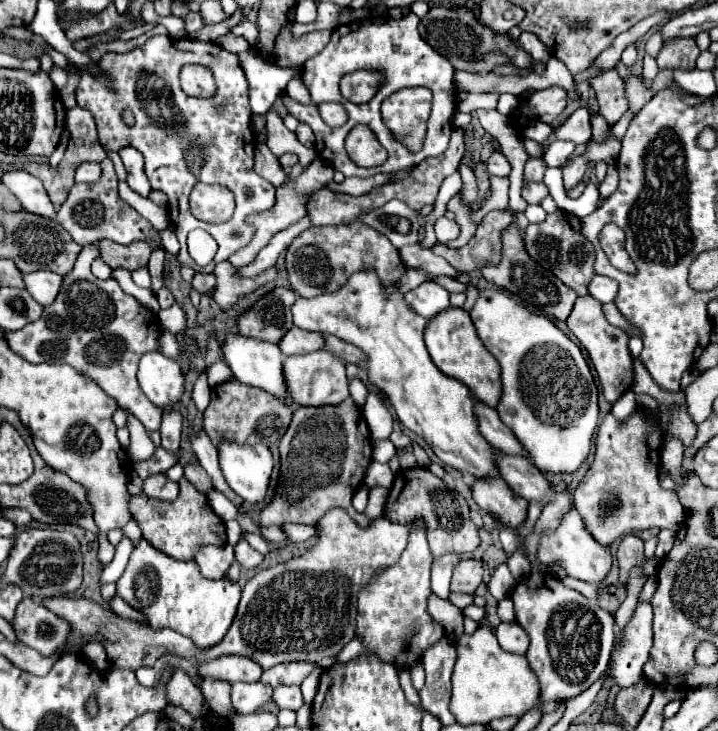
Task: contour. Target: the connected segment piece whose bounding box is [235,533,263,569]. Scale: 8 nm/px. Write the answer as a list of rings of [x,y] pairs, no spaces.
[[[245,533],[241,535],[239,543],[235,545],[235,559],[245,567],[245,569],[253,569],[253,567],[259,567],[261,561],[263,561],[263,555],[259,551],[255,551],[247,539],[245,539]]]

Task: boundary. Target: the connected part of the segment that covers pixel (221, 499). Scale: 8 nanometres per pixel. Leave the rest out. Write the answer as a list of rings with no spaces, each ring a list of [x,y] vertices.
[[[209,489],[209,493],[207,493],[207,499],[209,499],[209,505],[213,507],[213,511],[223,519],[223,521],[229,521],[229,519],[237,519],[237,515],[239,515],[239,511],[237,511],[237,507],[223,495],[223,493],[219,493],[217,489]]]

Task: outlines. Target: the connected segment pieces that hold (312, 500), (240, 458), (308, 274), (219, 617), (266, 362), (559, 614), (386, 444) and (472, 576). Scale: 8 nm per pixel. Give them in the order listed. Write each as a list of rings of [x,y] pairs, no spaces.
[[[351,397],[339,405],[299,405],[287,433],[279,443],[279,453],[281,479],[275,499],[261,511],[261,527],[281,525],[285,521],[315,525],[331,507],[343,507],[361,527],[371,523],[367,515],[357,513],[351,505],[351,497],[363,483],[365,469],[371,463],[369,427],[361,409],[355,405],[355,401],[351,401]]]
[[[223,441],[219,445],[219,465],[221,465],[221,471],[229,483],[229,487],[241,495],[247,503],[261,503],[267,495],[267,489],[269,489],[269,479],[271,479],[271,473],[273,473],[273,455],[271,451],[265,447],[265,445],[237,445],[237,443],[229,443],[229,441]]]
[[[351,223],[339,227],[311,227],[303,231],[287,249],[287,273],[291,285],[301,297],[307,299],[339,291],[339,287],[343,287],[353,273],[365,269],[373,269],[383,287],[397,287],[407,271],[399,251],[391,245],[391,241],[387,241],[387,237],[381,233],[375,233],[375,229],[367,229],[367,225]]]
[[[141,539],[129,557],[125,573],[117,581],[117,595],[133,609],[141,611],[149,627],[173,629],[193,639],[197,647],[207,649],[225,637],[239,605],[241,587],[229,579],[205,579],[195,563],[175,561]]]
[[[229,335],[227,341],[223,343],[223,357],[225,357],[225,363],[231,367],[233,377],[237,381],[259,387],[259,389],[283,399],[285,405],[293,405],[291,393],[287,393],[287,383],[283,383],[285,355],[281,353],[281,349],[275,343],[263,343],[259,339],[251,339],[251,337],[243,337],[243,335]]]
[[[531,571],[511,591],[515,621],[527,631],[531,643],[525,653],[541,683],[543,701],[565,701],[593,685],[609,663],[615,645],[615,619],[595,601],[567,589],[557,577]]]
[[[381,439],[381,441],[373,441],[373,459],[379,463],[389,463],[389,459],[397,453],[395,445],[389,439]]]
[[[463,559],[453,571],[451,591],[473,595],[481,583],[481,577],[483,577],[483,563],[479,559]]]

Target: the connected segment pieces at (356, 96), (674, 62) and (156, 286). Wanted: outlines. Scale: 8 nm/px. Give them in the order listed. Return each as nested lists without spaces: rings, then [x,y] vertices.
[[[357,70],[342,77],[341,95],[351,103],[367,103],[381,87],[379,71]]]
[[[677,39],[663,43],[663,49],[657,57],[659,69],[695,69],[695,59],[701,51],[695,45],[695,39]]]
[[[155,249],[149,259],[149,273],[151,273],[151,291],[157,295],[157,291],[163,287],[163,263],[165,263],[165,251]]]

